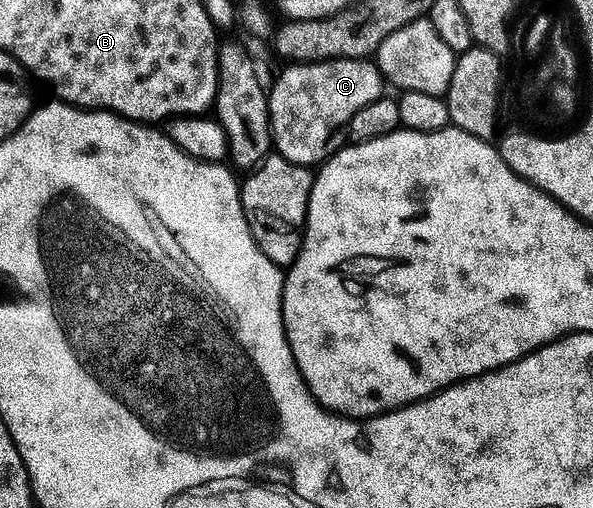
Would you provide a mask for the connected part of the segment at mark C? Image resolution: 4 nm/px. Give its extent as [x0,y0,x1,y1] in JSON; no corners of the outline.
[273,58,385,158]

